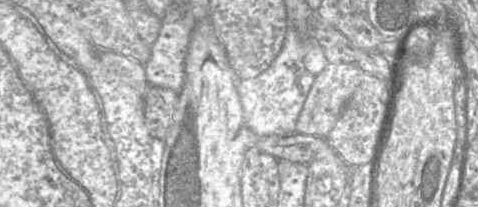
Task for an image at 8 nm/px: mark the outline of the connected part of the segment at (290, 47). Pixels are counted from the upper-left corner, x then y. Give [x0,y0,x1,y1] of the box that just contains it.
[237,24,316,136]

